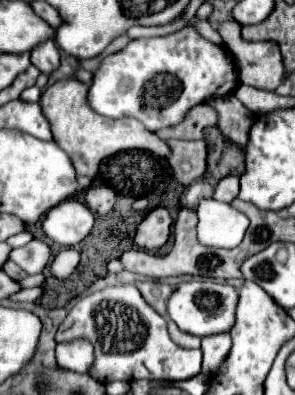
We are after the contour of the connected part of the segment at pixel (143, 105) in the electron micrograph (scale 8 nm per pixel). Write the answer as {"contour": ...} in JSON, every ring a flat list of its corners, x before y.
{"contour":[[186,26,174,34,160,38,132,40,124,50,106,56,92,74,88,90,88,106,106,118,136,118,148,130,160,130,182,122,186,112,210,98,232,94,238,86,238,70,224,46,204,40,194,26]]}

